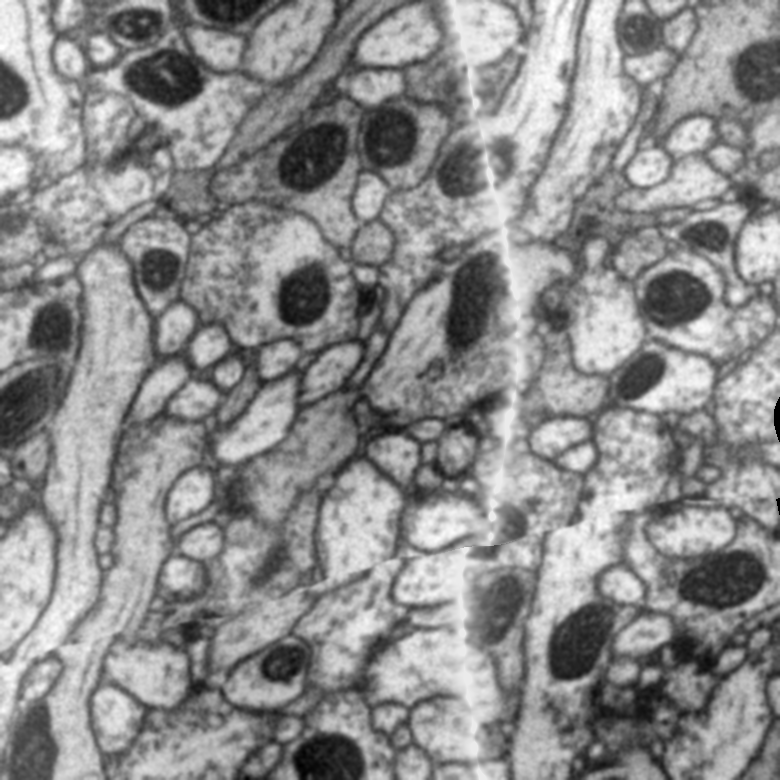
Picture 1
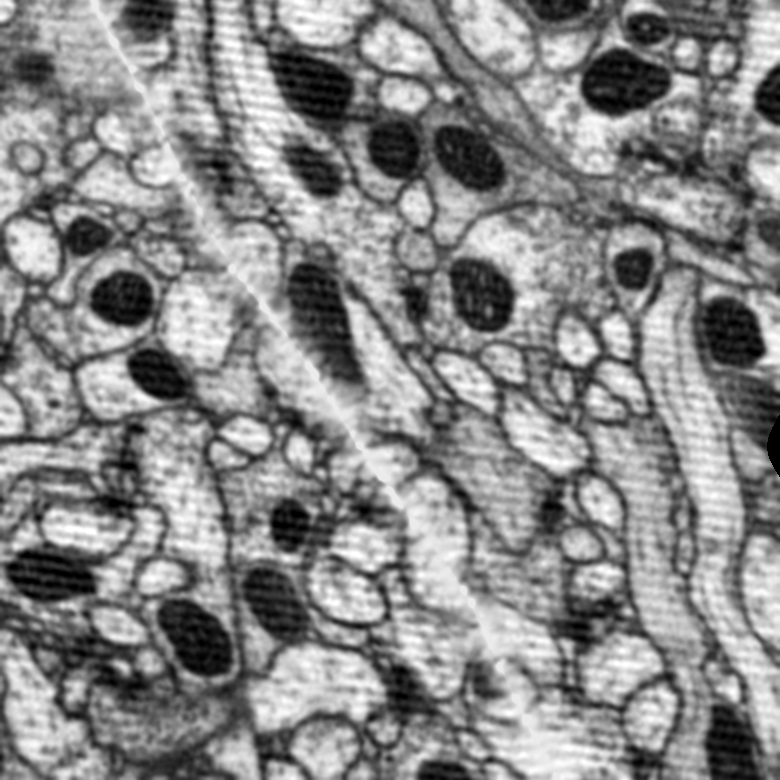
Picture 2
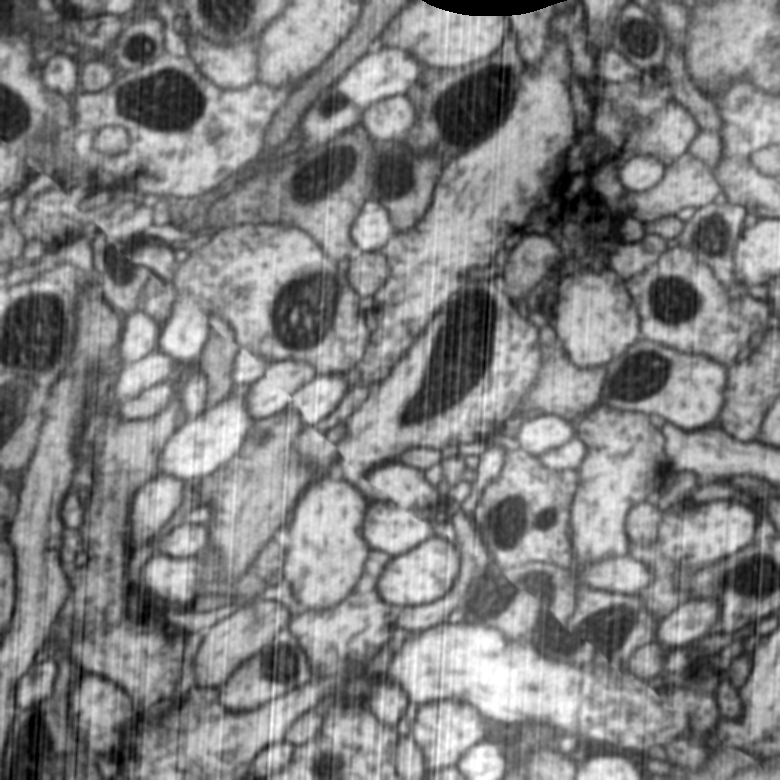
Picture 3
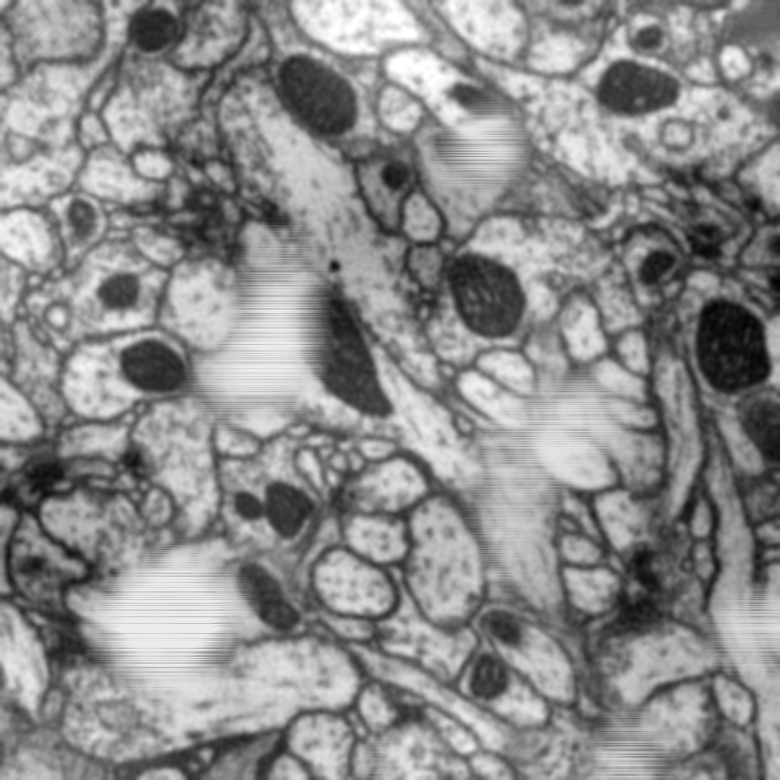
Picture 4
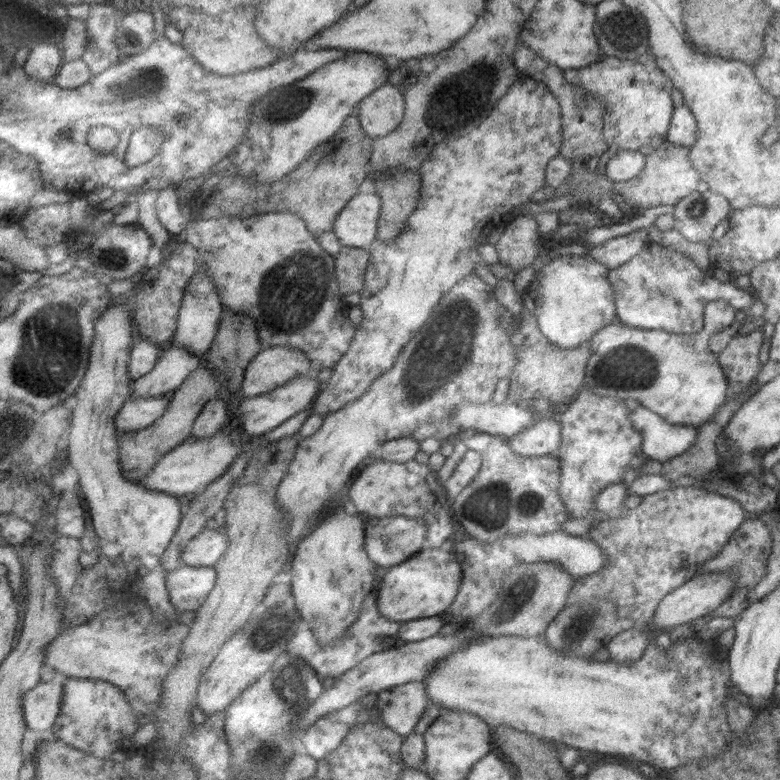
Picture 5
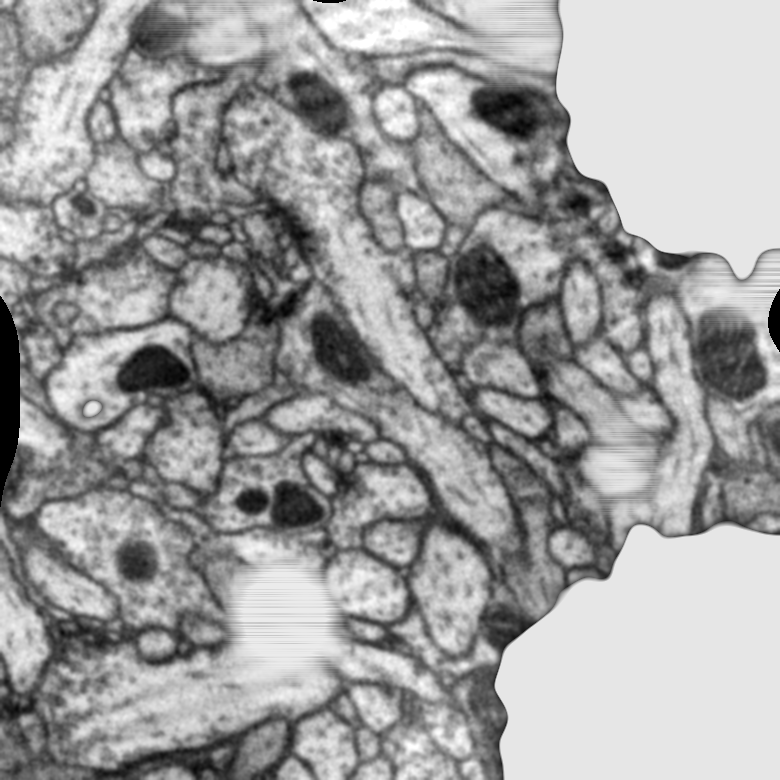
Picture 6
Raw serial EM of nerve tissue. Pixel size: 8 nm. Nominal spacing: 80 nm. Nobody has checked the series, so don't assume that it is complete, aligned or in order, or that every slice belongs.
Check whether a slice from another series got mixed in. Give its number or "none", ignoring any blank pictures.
none

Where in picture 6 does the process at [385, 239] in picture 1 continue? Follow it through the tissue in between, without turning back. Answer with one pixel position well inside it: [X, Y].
[432, 269]

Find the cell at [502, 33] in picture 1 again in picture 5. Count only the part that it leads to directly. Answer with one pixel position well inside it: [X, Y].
[415, 17]

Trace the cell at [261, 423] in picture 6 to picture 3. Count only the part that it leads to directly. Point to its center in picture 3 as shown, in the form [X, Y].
[570, 456]

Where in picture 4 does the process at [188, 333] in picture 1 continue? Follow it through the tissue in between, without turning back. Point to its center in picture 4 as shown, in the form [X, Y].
[632, 349]

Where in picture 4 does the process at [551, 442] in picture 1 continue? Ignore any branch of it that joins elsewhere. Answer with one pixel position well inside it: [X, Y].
[264, 422]

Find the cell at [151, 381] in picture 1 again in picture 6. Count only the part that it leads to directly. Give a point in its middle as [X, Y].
[600, 357]

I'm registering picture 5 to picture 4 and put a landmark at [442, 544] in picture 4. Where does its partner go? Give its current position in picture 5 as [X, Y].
[337, 544]

